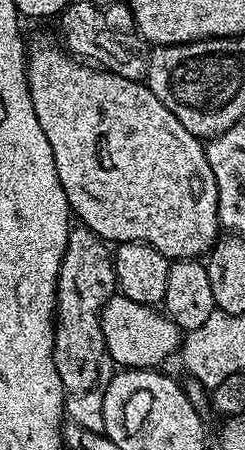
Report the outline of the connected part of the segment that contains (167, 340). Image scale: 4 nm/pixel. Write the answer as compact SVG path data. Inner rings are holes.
M116 295L105 303L99 318L107 344L106 356L116 366L158 370L162 361L180 352L181 330L172 323L166 312L158 308L133 303L133 299Z

